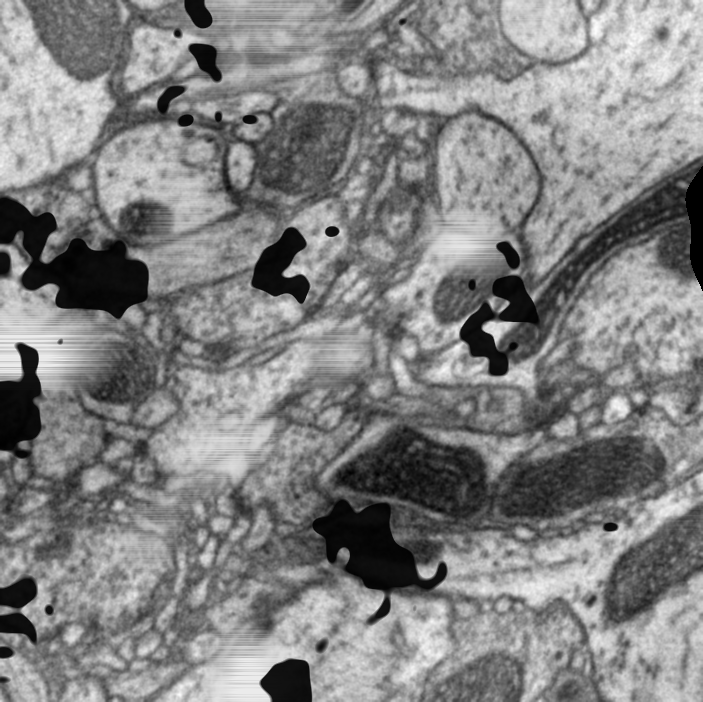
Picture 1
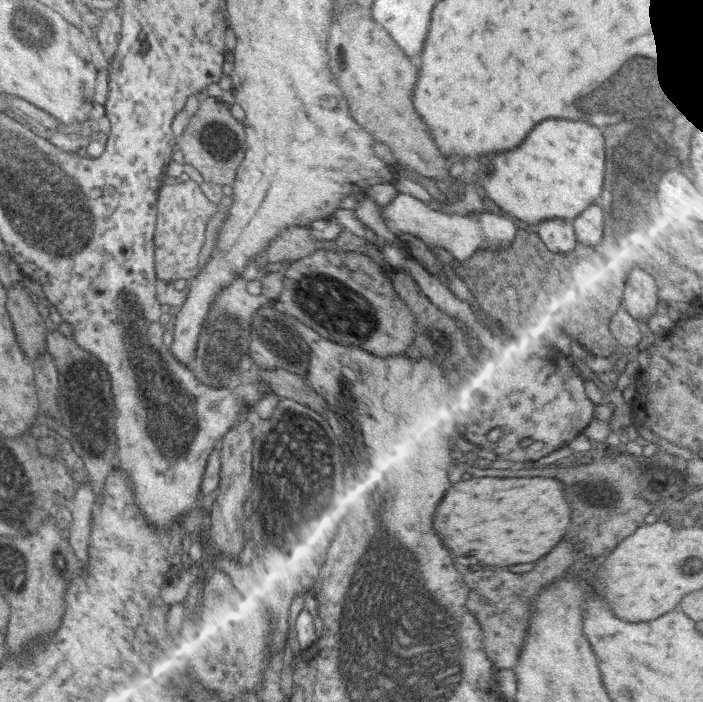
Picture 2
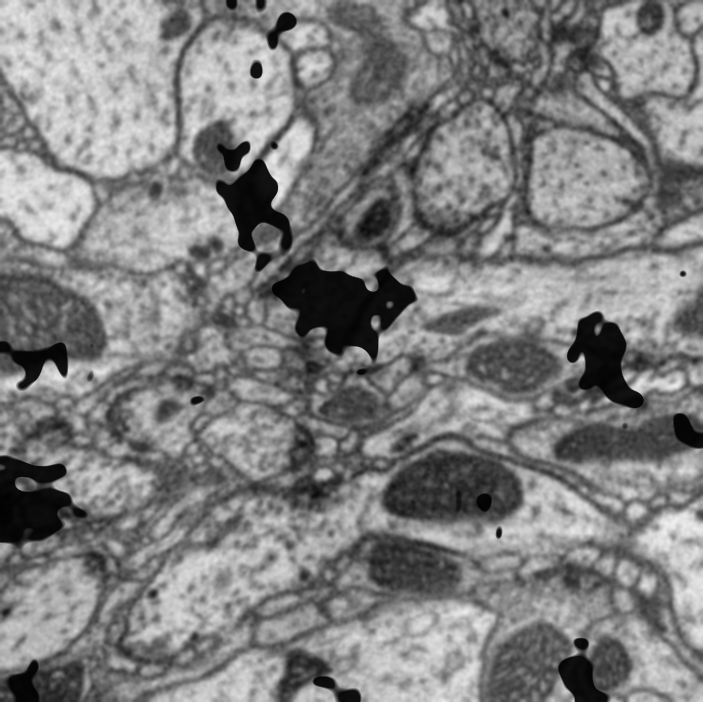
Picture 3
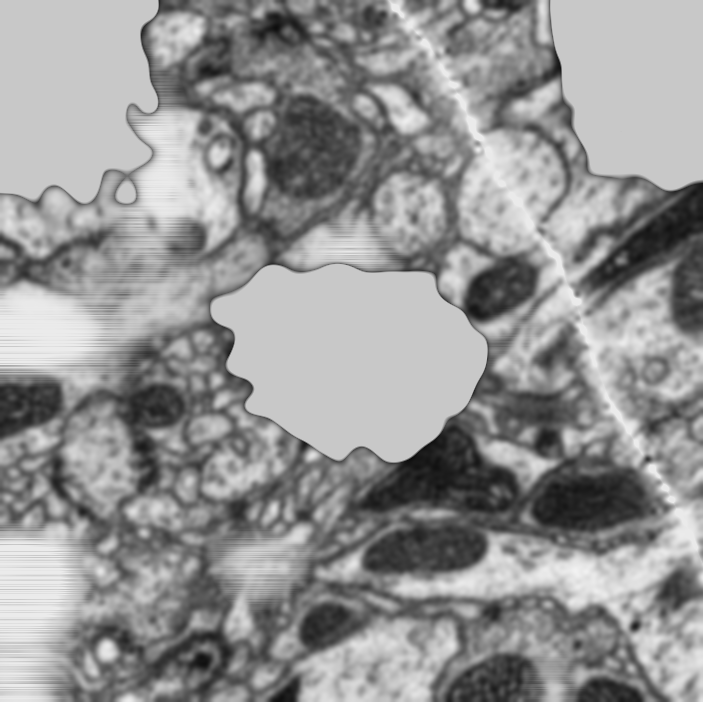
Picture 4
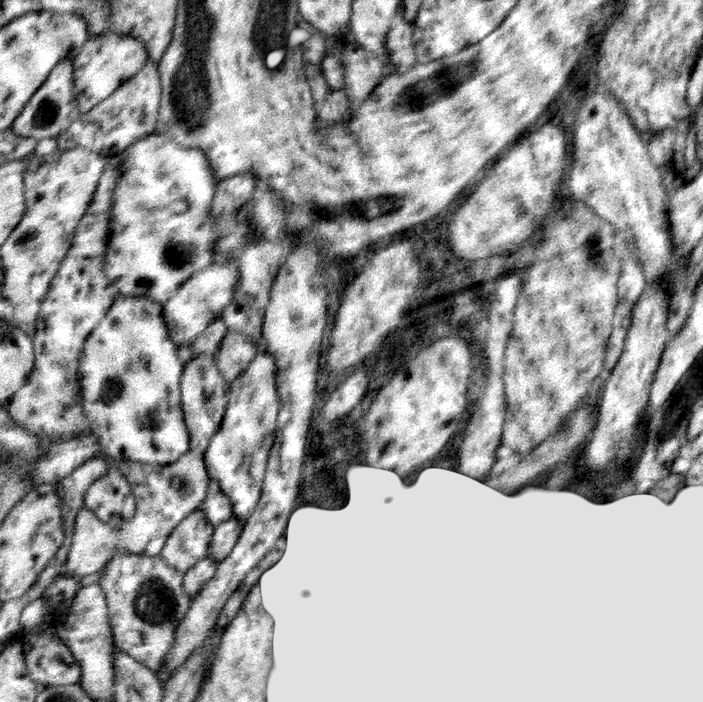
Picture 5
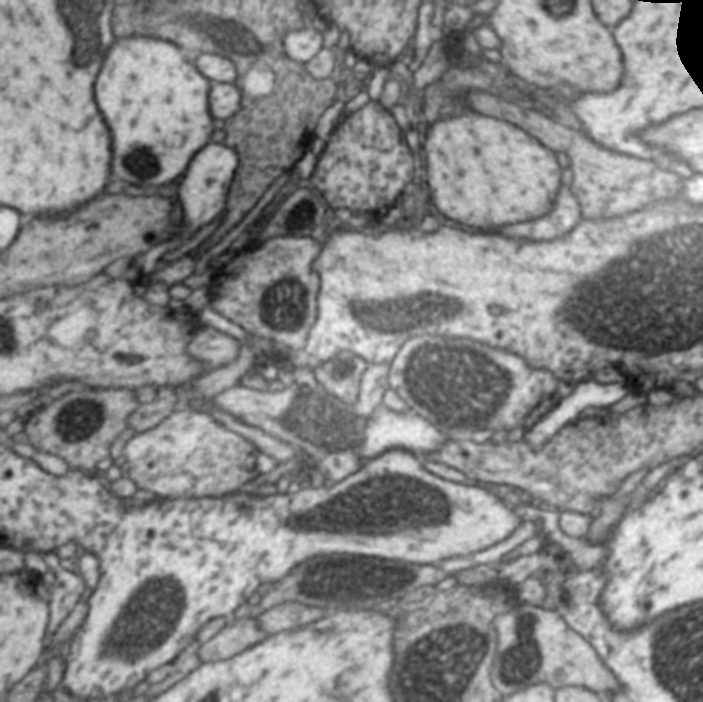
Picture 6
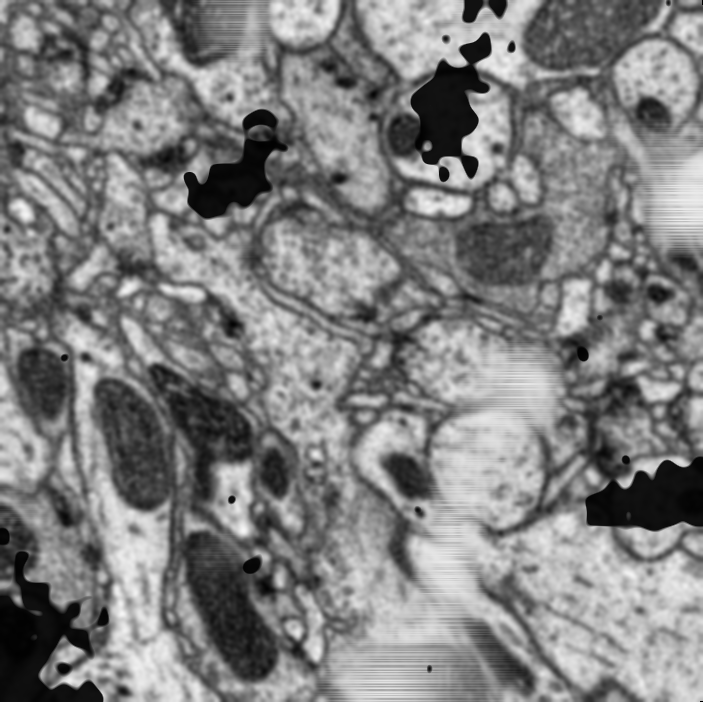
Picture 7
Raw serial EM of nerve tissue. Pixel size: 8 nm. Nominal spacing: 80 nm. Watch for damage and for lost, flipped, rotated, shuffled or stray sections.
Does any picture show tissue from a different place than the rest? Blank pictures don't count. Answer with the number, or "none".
5

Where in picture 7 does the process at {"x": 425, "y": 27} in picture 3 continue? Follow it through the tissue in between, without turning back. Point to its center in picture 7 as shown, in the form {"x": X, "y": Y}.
{"x": 572, "y": 323}

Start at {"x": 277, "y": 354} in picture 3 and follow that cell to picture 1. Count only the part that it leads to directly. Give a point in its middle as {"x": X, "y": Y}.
{"x": 163, "y": 405}

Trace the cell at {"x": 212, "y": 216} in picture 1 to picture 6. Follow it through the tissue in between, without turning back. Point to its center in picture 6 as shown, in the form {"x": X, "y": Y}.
{"x": 157, "y": 99}

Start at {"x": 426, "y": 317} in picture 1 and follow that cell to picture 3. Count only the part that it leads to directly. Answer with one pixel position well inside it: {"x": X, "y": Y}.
{"x": 534, "y": 242}

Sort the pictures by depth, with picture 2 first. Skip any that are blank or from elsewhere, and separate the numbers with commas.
2, 6, 3, 7, 4, 1

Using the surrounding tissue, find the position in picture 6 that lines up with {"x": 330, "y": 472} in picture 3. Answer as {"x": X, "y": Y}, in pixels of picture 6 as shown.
{"x": 268, "y": 491}

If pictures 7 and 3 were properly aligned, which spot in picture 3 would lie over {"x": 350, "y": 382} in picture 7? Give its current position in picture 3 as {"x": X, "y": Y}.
{"x": 450, "y": 278}

